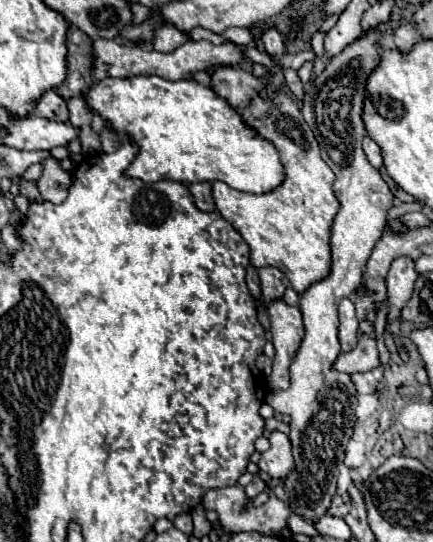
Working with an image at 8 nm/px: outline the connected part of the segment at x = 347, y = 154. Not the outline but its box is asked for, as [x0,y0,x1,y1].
[266,30,392,522]

